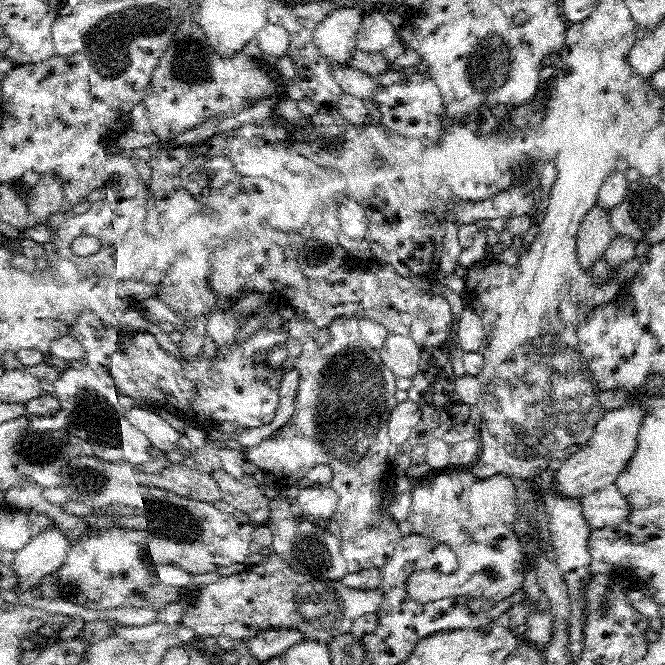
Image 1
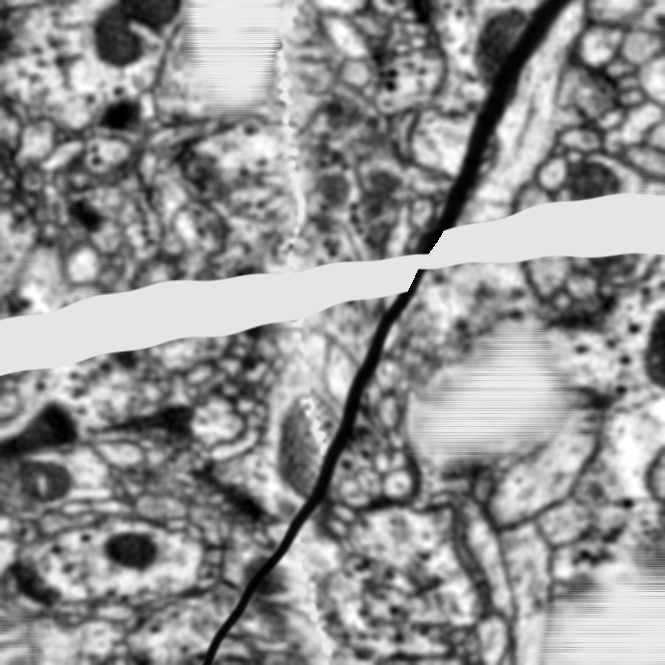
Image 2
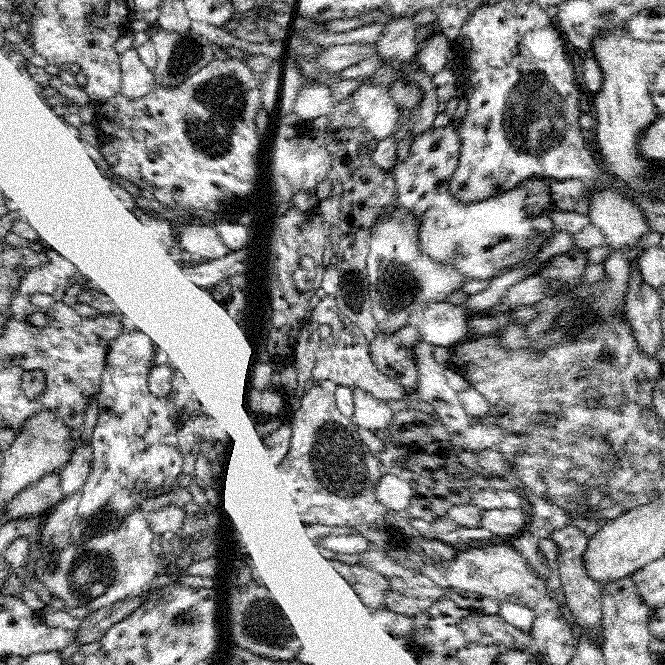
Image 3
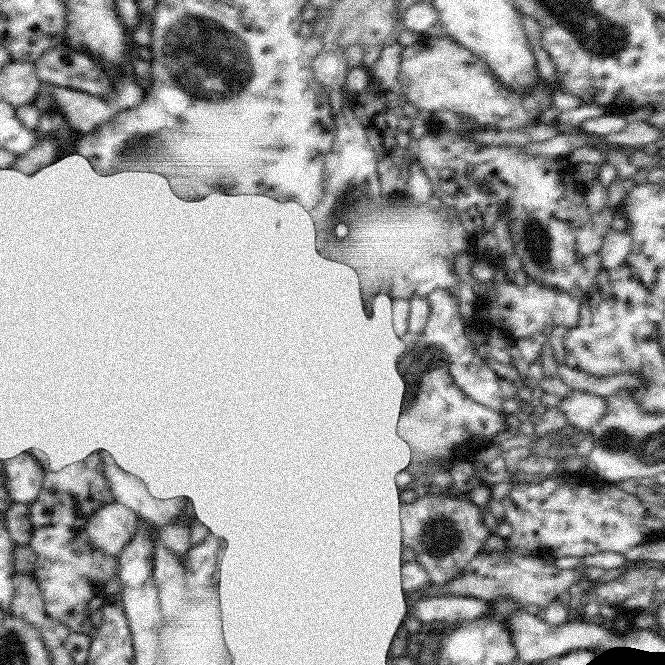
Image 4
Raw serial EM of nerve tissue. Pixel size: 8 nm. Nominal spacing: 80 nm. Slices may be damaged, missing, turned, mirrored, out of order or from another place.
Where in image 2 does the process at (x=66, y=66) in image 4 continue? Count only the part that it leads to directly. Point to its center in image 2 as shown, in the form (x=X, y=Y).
(x=599, y=45)

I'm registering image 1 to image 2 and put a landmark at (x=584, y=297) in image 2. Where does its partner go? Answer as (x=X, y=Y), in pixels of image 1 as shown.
(x=618, y=272)

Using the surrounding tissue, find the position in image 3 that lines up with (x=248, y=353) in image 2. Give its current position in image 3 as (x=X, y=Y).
(x=277, y=381)

